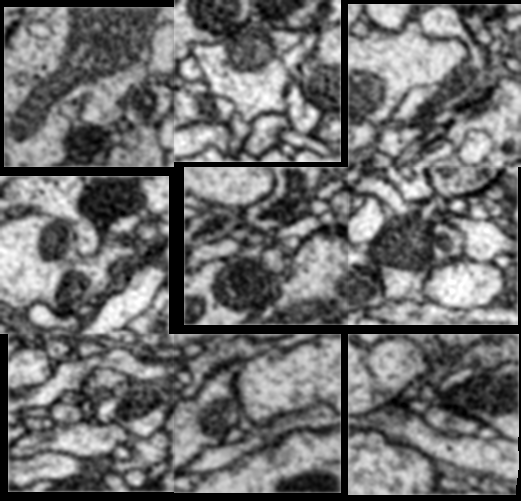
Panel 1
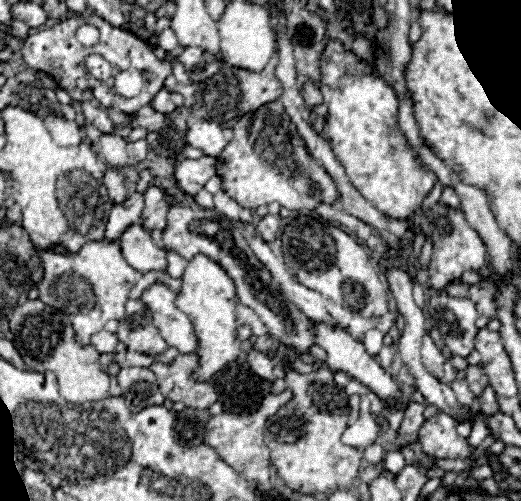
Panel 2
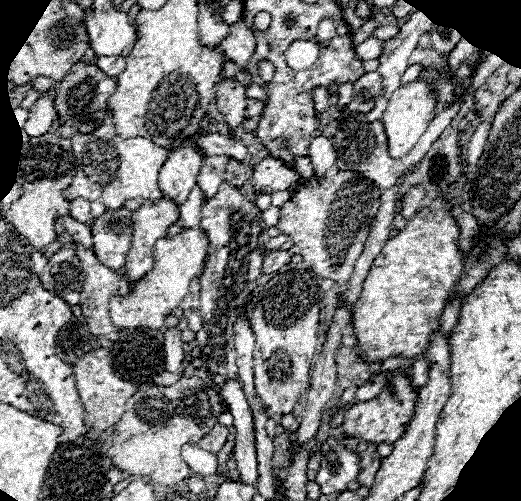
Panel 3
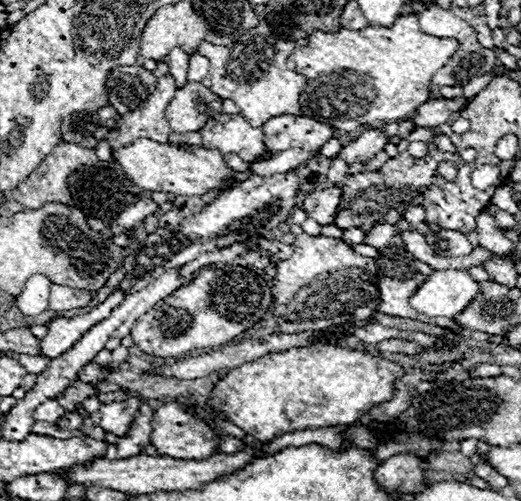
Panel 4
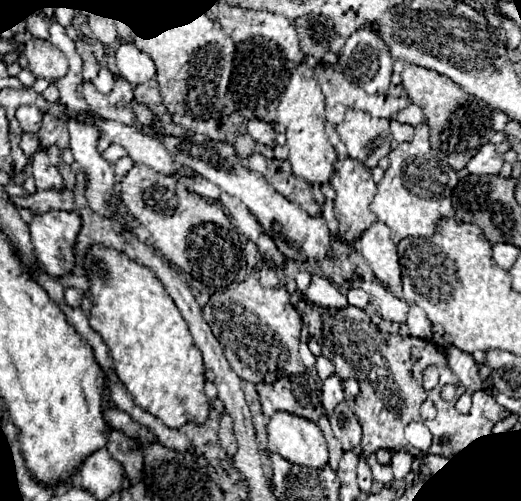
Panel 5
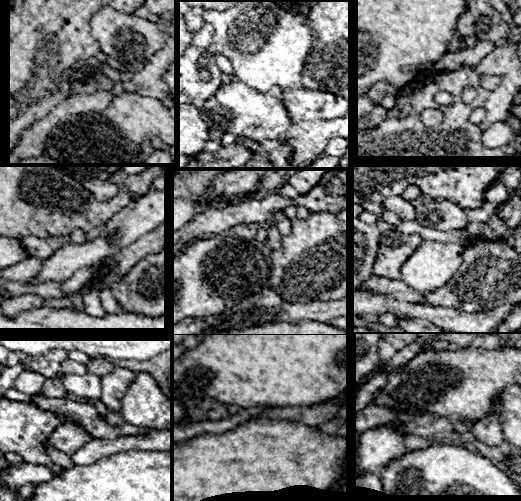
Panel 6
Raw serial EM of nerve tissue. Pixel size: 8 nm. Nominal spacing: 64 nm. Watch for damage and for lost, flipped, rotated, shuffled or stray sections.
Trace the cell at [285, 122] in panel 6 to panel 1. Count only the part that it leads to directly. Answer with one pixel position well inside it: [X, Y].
[180, 143]

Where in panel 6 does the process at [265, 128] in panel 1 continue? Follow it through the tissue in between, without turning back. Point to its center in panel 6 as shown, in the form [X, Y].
[302, 104]

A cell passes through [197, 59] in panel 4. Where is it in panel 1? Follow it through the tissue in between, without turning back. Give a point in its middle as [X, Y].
[189, 70]

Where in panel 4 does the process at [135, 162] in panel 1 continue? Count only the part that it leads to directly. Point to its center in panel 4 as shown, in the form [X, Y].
[149, 123]

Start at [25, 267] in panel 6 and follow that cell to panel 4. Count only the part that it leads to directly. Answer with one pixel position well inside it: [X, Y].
[63, 333]

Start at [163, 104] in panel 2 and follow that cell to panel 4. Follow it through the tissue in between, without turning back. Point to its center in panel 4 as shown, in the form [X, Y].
[415, 216]

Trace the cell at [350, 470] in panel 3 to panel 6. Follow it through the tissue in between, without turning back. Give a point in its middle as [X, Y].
[89, 385]

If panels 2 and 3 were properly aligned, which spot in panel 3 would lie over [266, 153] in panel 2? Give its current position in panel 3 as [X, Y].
[339, 214]

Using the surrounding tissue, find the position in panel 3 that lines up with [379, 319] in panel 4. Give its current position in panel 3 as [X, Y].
[388, 195]

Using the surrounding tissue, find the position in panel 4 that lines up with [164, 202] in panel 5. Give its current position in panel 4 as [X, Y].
[179, 319]

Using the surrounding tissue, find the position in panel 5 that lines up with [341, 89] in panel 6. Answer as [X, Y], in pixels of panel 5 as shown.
[410, 278]

